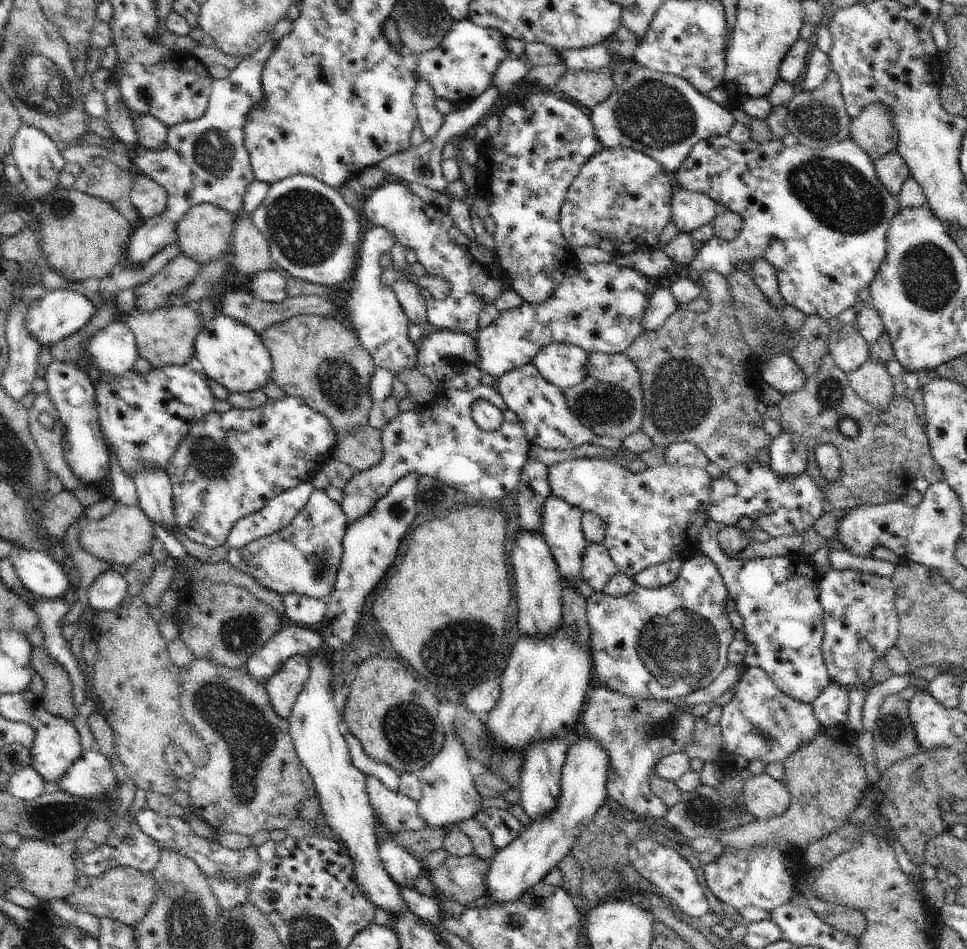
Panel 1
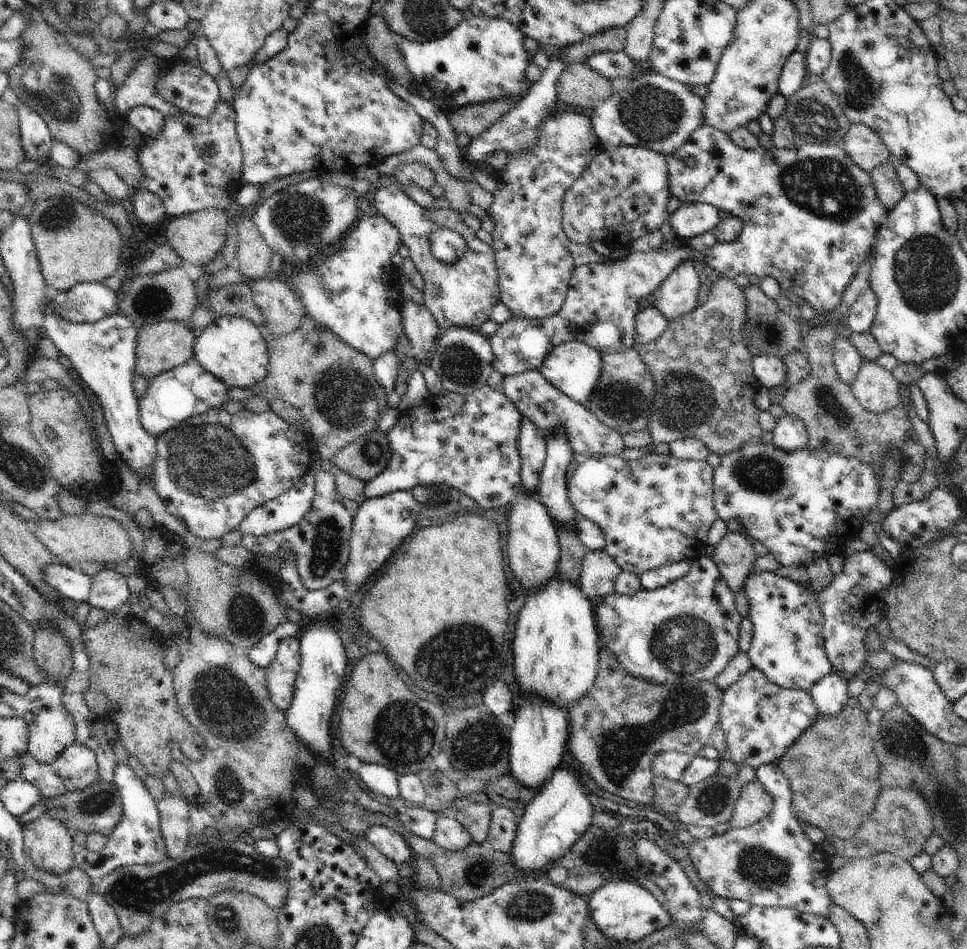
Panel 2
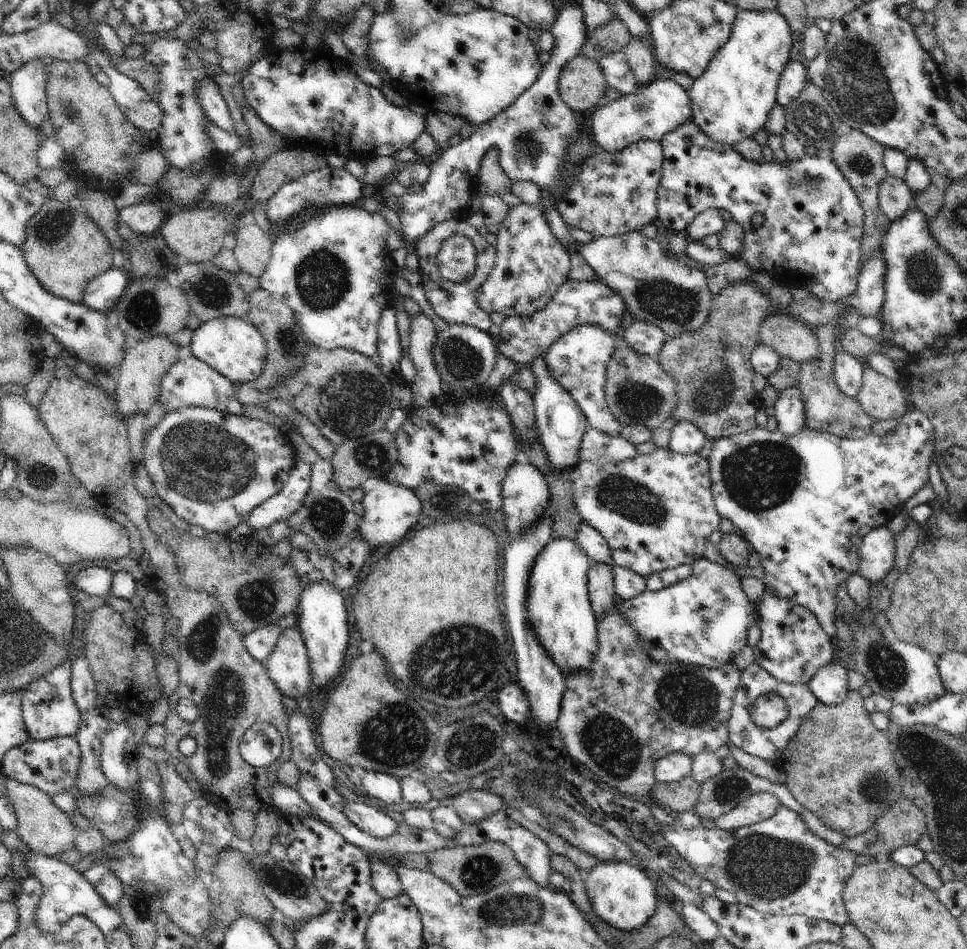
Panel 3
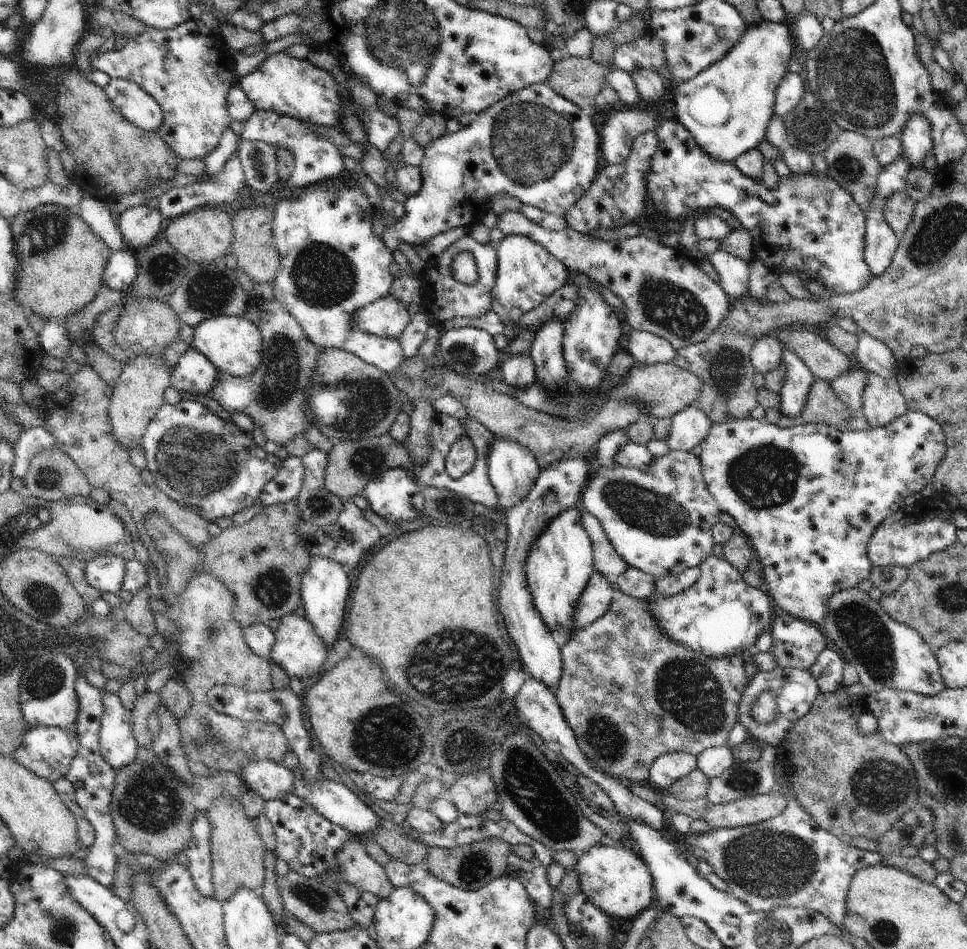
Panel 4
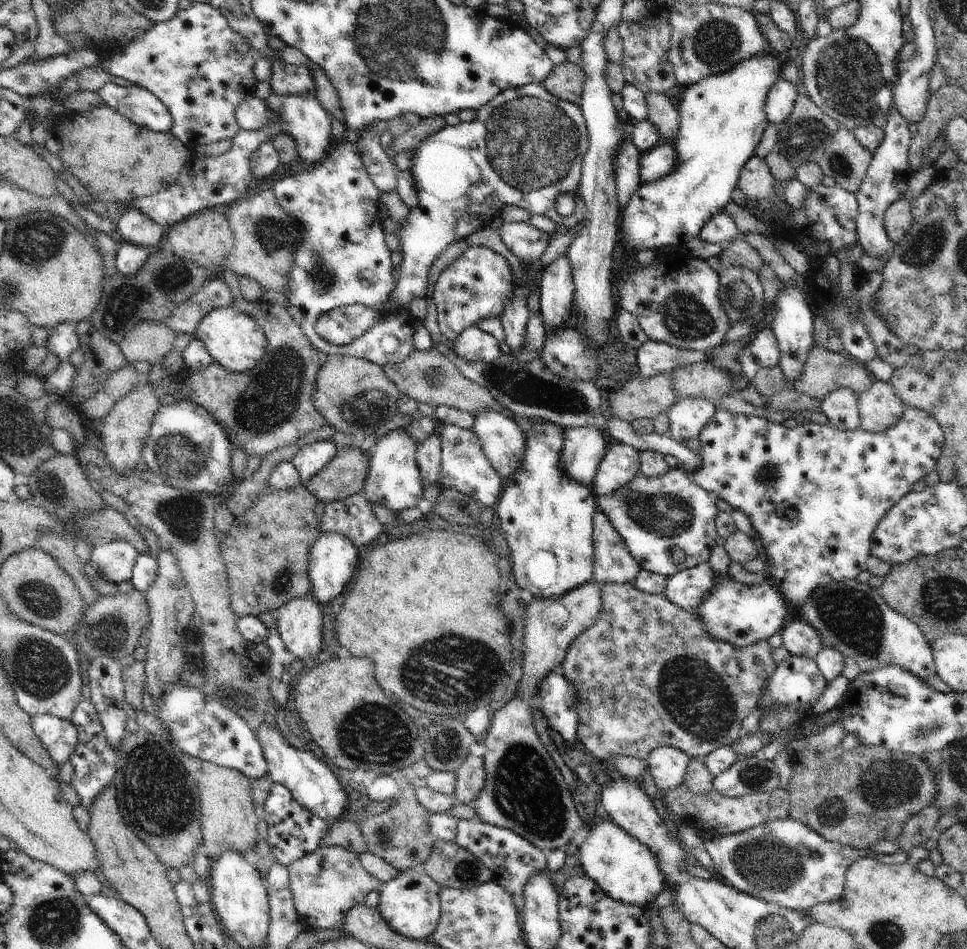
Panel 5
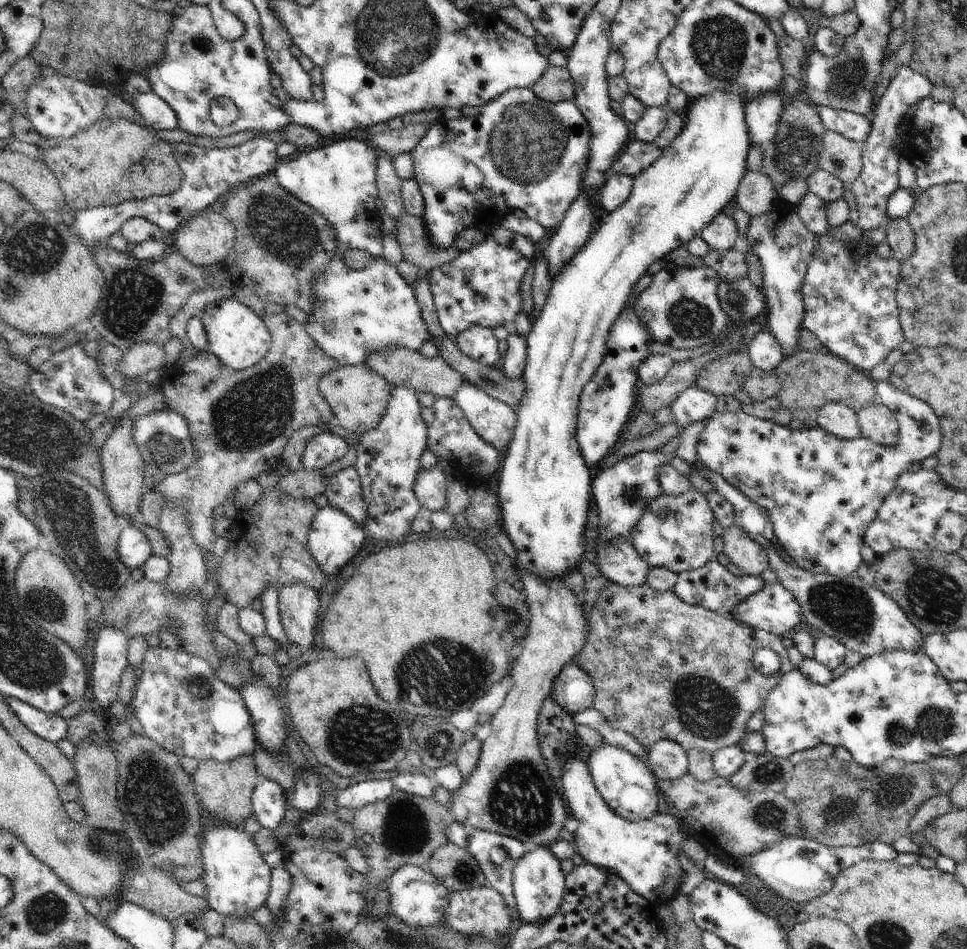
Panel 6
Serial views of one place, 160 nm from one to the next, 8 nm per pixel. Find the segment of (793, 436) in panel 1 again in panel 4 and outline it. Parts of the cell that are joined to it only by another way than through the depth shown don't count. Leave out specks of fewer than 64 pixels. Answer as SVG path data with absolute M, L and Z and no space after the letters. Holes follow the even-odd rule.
M784 347L783 362L787 364L787 375L779 392L781 396L779 412L782 416L798 420L802 416L810 387L816 378L796 354L796 350Z

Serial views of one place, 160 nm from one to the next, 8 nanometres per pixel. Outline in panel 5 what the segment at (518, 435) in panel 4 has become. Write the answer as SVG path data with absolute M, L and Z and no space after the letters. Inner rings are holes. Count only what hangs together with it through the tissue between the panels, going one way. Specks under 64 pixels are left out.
M436 347L427 351L412 351L406 360L400 364L387 364L382 367L386 376L398 387L398 390L410 398L414 398L417 402L427 402L433 407L440 405L448 405L456 407L470 414L476 415L480 411L496 411L504 413L508 418L516 421L522 428L522 432L526 432L528 428L532 429L535 423L542 423L544 418L520 418L500 401L497 401L491 392L481 384L475 383L473 380L466 378L460 372L455 362L452 362L445 354L442 354ZM662 373L647 379L638 376L607 397L605 413L632 424L642 419L653 420L667 413L676 402L671 374Z

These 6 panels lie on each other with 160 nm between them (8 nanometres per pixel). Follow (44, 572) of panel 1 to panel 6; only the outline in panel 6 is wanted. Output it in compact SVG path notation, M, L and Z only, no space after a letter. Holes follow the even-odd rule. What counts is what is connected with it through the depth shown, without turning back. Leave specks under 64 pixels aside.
M123 524L117 544L119 559L130 570L140 569L152 555L146 535L132 524Z

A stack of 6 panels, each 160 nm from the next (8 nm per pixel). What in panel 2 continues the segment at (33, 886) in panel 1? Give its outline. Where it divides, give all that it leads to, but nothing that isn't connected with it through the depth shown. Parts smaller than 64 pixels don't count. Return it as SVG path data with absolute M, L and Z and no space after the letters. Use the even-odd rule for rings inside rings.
M44 814L22 828L24 854L38 870L63 877L73 872L74 842L62 822Z

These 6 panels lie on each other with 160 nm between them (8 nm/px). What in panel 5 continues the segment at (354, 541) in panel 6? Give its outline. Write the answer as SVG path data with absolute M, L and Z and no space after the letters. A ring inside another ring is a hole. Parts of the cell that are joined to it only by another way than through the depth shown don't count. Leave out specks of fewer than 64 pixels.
M319 533L308 555L307 573L311 584L309 594L319 603L321 609L331 605L331 602L344 592L346 584L354 576L358 558L358 549L352 544L351 539L336 533Z

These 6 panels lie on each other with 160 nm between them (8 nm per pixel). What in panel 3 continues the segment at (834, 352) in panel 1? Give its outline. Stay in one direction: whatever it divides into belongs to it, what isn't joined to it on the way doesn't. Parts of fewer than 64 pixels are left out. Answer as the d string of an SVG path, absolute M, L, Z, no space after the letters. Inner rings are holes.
M839 349L835 354L833 360L835 383L846 396L855 398L858 394L865 369L866 364L850 353Z

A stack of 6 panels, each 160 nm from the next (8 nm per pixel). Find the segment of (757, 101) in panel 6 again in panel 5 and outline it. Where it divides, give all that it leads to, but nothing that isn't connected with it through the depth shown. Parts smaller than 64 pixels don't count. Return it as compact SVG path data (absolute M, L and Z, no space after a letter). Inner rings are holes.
M779 78L766 97L764 112L769 124L778 125L788 120L798 95L798 88L792 82Z

